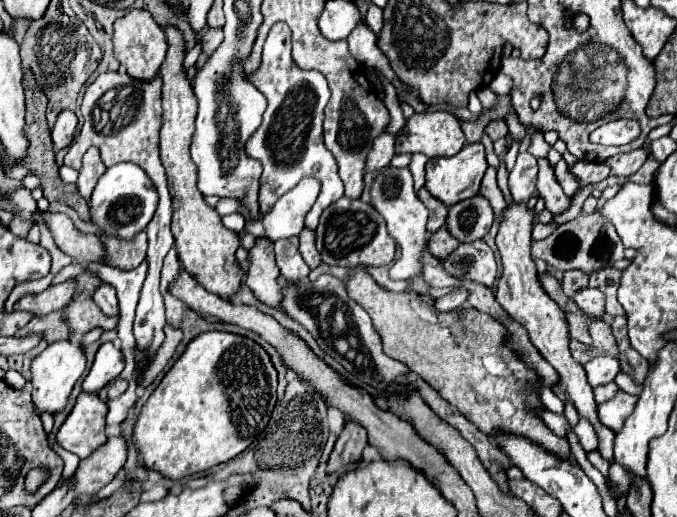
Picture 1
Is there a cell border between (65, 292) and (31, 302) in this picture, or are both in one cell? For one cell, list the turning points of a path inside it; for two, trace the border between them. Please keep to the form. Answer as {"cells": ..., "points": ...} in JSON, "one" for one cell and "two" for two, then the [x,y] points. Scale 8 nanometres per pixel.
{"cells":"one","points":[[49,300]]}

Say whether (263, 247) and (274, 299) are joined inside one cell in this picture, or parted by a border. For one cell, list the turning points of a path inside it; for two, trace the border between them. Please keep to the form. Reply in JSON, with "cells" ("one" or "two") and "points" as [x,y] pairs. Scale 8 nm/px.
{"cells":"one","points":[[267,273]]}

